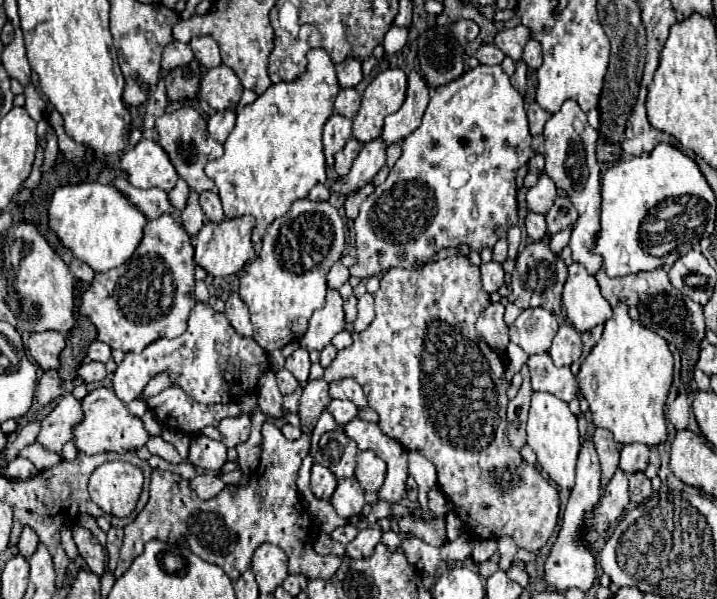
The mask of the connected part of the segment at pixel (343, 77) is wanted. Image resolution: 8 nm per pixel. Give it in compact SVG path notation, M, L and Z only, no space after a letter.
M348 57L344 63L336 65L336 75L340 81L340 87L356 87L362 81L362 63L360 59Z

